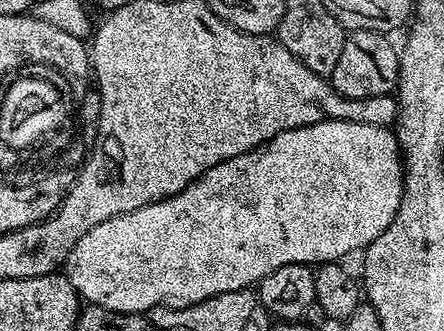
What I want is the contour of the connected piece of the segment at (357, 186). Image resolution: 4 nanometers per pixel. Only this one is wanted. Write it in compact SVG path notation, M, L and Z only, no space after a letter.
M327 119L321 123L305 125L298 129L286 129L246 153L238 153L238 157L230 157L230 161L222 161L206 169L206 173L202 173L202 177L186 185L186 189L162 201L154 201L137 211L110 217L110 221L102 221L102 225L94 225L90 233L82 233L82 237L78 237L78 245L70 249L62 271L67 275L70 285L74 285L77 295L82 297L85 304L101 307L107 311L139 315L147 313L151 307L189 307L198 301L214 297L218 293L255 288L267 275L274 273L274 269L282 269L286 265L335 263L343 260L343 255L348 255L351 251L359 252L378 237L382 237L382 233L386 233L386 225L390 225L390 221L394 221L398 213L398 205L402 201L403 192L404 160L400 158L400 146L396 140L395 130L378 125L362 125L354 121Z

